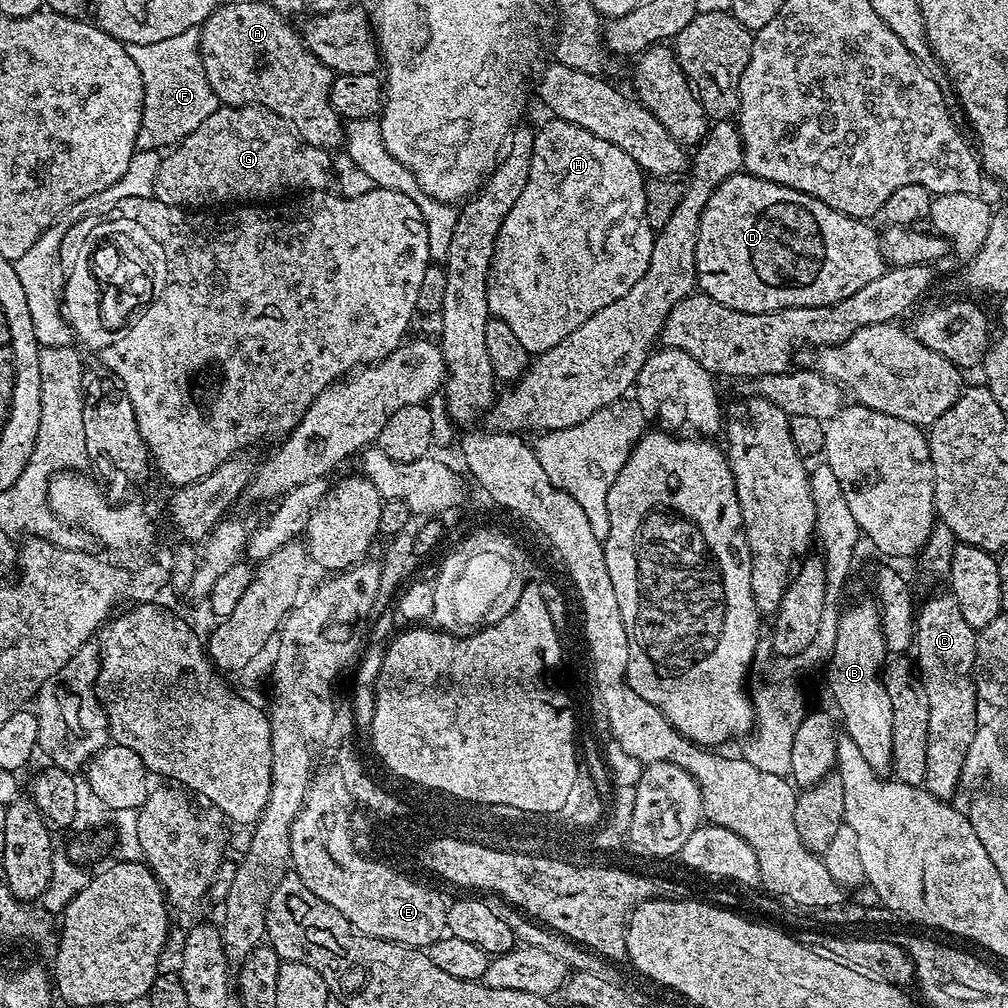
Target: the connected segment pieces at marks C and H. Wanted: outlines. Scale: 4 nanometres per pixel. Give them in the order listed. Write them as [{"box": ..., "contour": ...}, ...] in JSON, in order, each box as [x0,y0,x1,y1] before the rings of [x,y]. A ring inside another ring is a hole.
[{"box":[914,594,978,802],"contour":[[[950,594],[932,596],[924,605],[919,605],[914,616],[914,668],[918,673],[924,693],[926,706],[929,707],[930,722],[928,726],[928,741],[926,742],[926,774],[923,787],[934,798],[945,802],[951,801],[956,787],[961,787],[964,775],[966,754],[970,750],[970,742],[978,734],[976,728],[976,682],[974,669],[976,667],[976,637],[977,629],[971,628],[966,618],[962,618],[962,610],[958,610],[958,602]]]},{"box":[497,118,654,338],"contour":[[[548,118],[541,128],[535,129],[535,133],[530,178],[526,178],[526,186],[522,194],[518,194],[518,202],[514,202],[514,210],[506,214],[506,222],[502,222],[497,240],[500,248],[508,248],[504,240],[520,244],[520,248],[508,248],[508,252],[520,256],[520,268],[528,264],[528,268],[536,268],[536,276],[540,276],[544,284],[552,280],[552,284],[568,288],[568,292],[560,292],[560,296],[552,292],[552,300],[564,300],[560,308],[572,312],[572,324],[568,324],[568,316],[564,316],[564,332],[556,332],[556,336],[566,338],[578,325],[586,322],[586,318],[602,310],[602,306],[618,302],[618,298],[646,274],[646,266],[650,266],[654,230],[646,222],[646,176],[630,154],[610,142],[602,142],[602,138],[594,138],[594,134],[582,130],[582,126]],[[524,240],[536,240],[532,252],[524,252]]]}]

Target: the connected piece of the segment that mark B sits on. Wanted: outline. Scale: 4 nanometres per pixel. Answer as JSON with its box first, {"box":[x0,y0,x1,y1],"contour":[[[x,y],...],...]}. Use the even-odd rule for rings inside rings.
{"box":[826,600,894,774],"contour":[[[860,600],[839,613],[834,652],[828,658],[826,671],[828,692],[844,722],[843,735],[848,736],[858,746],[862,759],[873,771],[884,774],[892,766],[894,710],[890,707],[890,694],[886,694],[882,675],[886,663],[882,613],[869,600]]]}

